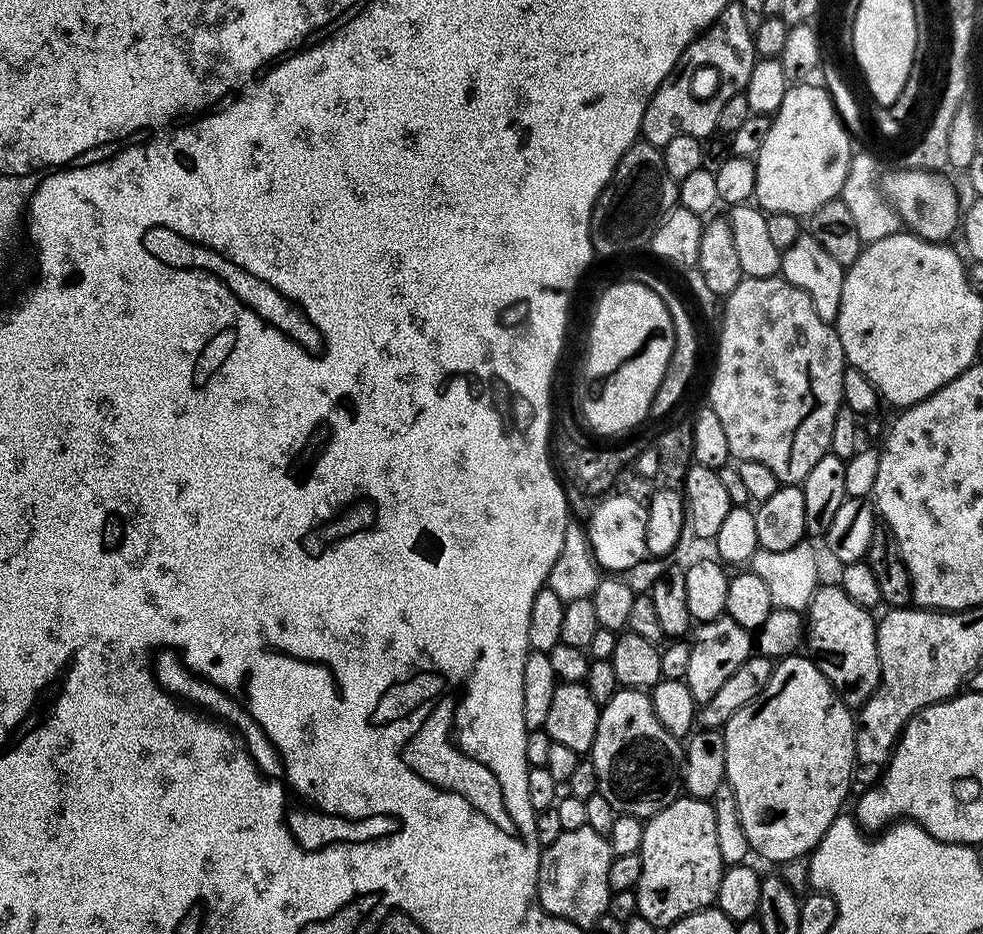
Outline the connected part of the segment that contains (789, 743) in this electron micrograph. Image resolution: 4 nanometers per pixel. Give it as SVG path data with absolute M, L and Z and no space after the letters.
M807 655L785 656L773 667L770 682L722 729L726 742L726 783L738 798L738 818L746 830L749 849L778 866L807 857L826 834L830 822L841 815L848 787L854 784L856 725L853 709L840 701L839 694Z

